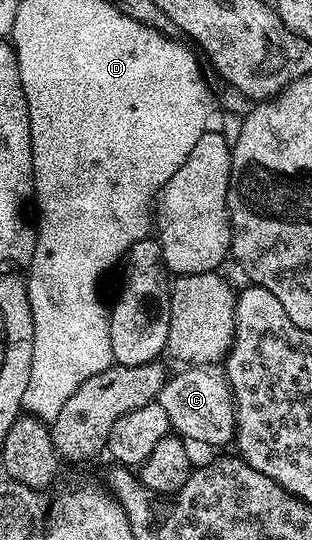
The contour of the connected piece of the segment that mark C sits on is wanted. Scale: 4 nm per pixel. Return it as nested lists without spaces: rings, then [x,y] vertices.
[[[184,367],[179,370],[177,377],[169,376],[160,389],[158,398],[162,411],[166,411],[169,426],[179,436],[189,442],[201,441],[204,445],[224,445],[236,436],[236,402],[232,390],[228,388],[228,382],[208,367]]]

